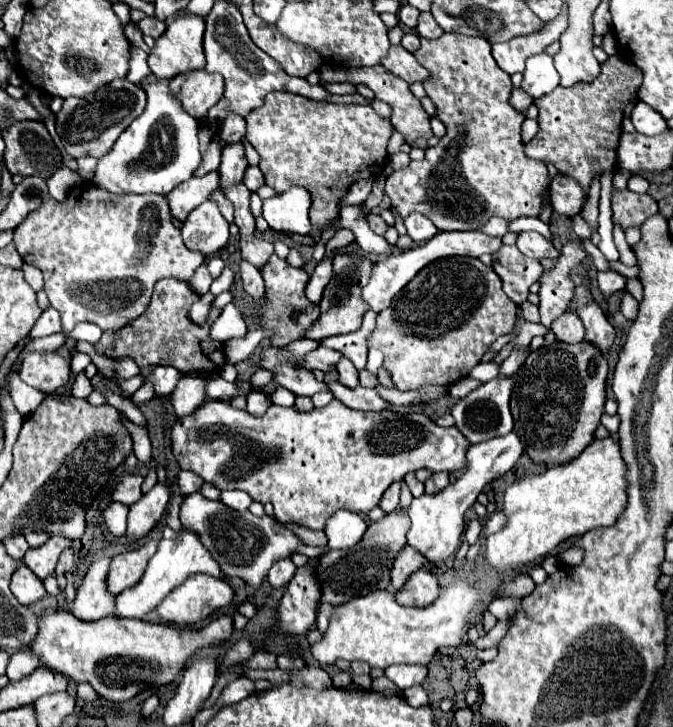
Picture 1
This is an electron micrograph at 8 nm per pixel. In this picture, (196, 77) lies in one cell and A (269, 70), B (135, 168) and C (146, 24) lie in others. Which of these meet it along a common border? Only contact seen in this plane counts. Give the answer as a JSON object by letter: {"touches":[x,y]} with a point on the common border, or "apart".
{"A":{"touches":[222,92]},"B":{"touches":[181,103]},"C":"apart"}

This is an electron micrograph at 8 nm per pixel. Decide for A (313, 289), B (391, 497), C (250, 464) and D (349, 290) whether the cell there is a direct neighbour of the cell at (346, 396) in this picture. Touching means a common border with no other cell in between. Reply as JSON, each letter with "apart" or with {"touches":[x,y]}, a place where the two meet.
{"A":"apart","B":"apart","C":{"touches":[357,409]},"D":"apart"}

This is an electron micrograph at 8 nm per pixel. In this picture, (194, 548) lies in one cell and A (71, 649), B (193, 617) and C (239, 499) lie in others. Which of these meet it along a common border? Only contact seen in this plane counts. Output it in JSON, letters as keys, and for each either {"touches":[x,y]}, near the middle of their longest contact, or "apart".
{"A":{"touches":[127,617]},"B":{"touches":[188,578]},"C":"apart"}

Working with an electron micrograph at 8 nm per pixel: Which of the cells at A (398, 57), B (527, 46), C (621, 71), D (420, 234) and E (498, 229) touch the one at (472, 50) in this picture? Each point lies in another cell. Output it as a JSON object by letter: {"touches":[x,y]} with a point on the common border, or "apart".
{"A":{"touches":[424,67]},"B":{"touches":[497,63]},"C":{"touches":[532,158]},"D":{"touches":[426,217]},"E":{"touches":[492,216]}}

